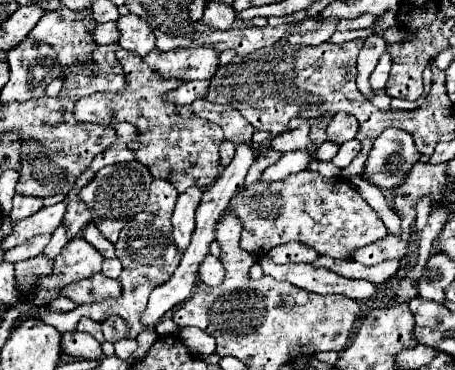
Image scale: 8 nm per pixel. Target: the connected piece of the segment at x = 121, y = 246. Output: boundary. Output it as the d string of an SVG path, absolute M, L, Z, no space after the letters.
M151 181L149 199L145 203L145 209L141 213L137 213L131 221L127 221L127 225L121 229L119 241L115 243L117 257L123 263L123 271L117 277L117 281L121 283L121 295L119 297L87 303L87 305L81 305L81 307L67 311L67 313L59 313L59 311L51 311L47 307L41 307L37 311L37 315L61 333L65 333L67 329L75 329L81 317L89 317L97 323L103 323L111 315L117 315L127 323L127 327L129 327L127 337L129 339L135 339L141 331L145 331L139 317L147 307L149 293L157 285L163 285L175 273L175 269L179 267L179 261L183 257L183 251L177 249L177 245L173 243L173 237L171 237L171 231L173 231L171 213L173 213L173 205L177 201L177 195L179 195L177 189L169 181Z

